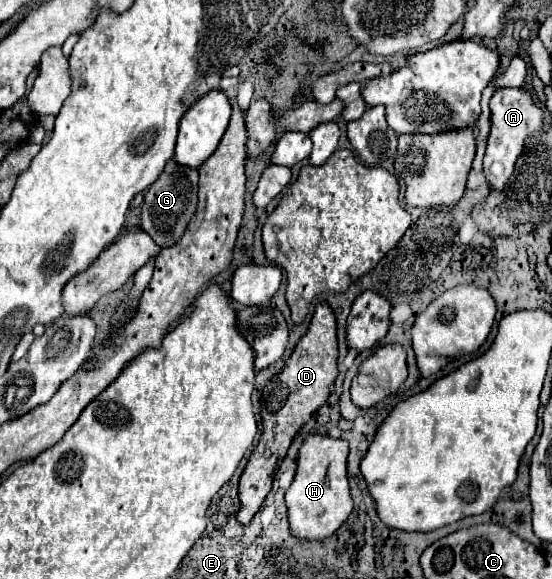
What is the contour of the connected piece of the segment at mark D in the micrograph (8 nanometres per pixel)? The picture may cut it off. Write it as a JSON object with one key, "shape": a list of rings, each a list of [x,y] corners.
{"shape":[[[318,303],[312,323],[308,327],[308,333],[298,341],[290,359],[286,359],[286,367],[282,369],[282,373],[274,377],[272,381],[268,381],[268,385],[264,387],[264,393],[260,399],[260,415],[262,415],[264,431],[240,477],[238,523],[248,525],[252,517],[260,511],[262,501],[270,493],[274,471],[286,457],[294,435],[312,417],[312,413],[326,403],[330,395],[330,385],[334,383],[338,375],[336,359],[338,359],[338,343],[336,343],[334,313],[326,303]]]}

